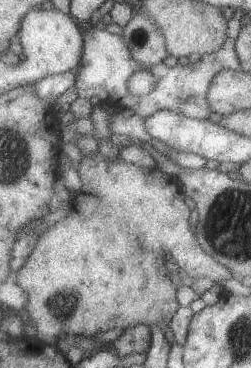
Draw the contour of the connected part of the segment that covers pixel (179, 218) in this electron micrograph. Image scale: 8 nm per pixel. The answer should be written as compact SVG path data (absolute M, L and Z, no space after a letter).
M97 152L94 155L84 156L84 160L81 162L80 167L81 175L83 176L85 187L84 190L79 192L77 200L74 202L74 208L72 216L68 220L62 220L58 223L58 228L52 228L48 232L44 232L41 236L41 240L36 247L36 250L31 254L28 264L24 265L24 268L19 270L17 274L16 282L26 289L29 294L29 305L27 306L31 318L37 323L42 330L40 330L40 336L50 336L46 332L52 332L52 334L60 334L64 328L72 330L72 332L79 335L92 336L100 331L109 331L110 329L125 329L135 325L147 325L154 328L156 325L163 326L164 328L170 327L173 323L174 317L177 312L181 310L180 302L178 302L178 289L180 287L179 282L174 283L173 278L177 278L168 270L168 259L173 257L180 268L182 268L188 276L194 277L199 282L203 278L214 279L217 283L222 280L230 280L234 278L234 271L226 265L222 265L218 262L212 254L210 254L205 246L199 239L198 230L192 228L192 222L190 222L190 214L192 214L192 208L186 200L187 193L184 188L178 185L178 182L168 173L165 173L161 168L142 168L141 166L126 162L121 156L114 162L106 160L102 153Z

